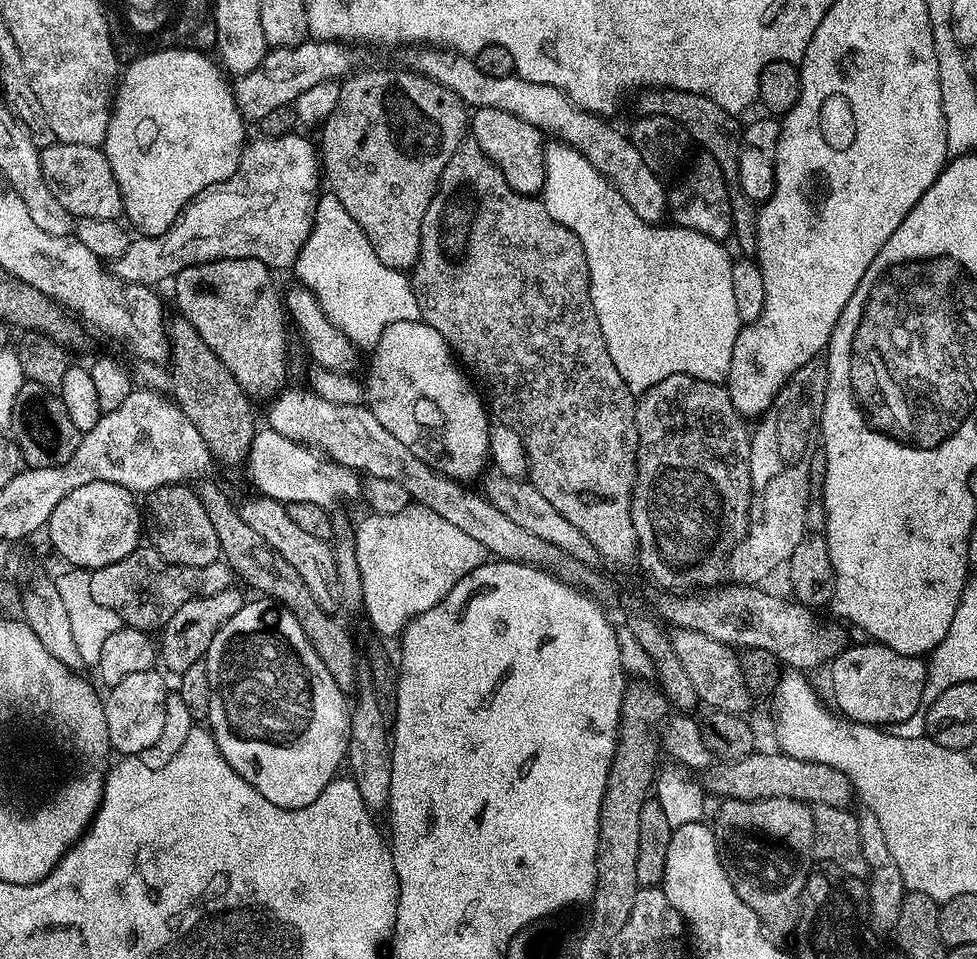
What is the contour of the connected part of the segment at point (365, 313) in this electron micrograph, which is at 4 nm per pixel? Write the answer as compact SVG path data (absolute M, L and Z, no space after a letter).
M351 220L347 227L333 234L332 248L328 244L313 243L312 260L305 259L305 269L297 267L295 272L300 279L297 281L308 287L314 298L318 298L326 318L330 318L330 322L346 334L350 343L360 350L372 350L382 338L382 330L386 330L386 326L420 319L418 298L414 298L409 277L386 266L378 254L374 254L374 246L370 246L362 226Z

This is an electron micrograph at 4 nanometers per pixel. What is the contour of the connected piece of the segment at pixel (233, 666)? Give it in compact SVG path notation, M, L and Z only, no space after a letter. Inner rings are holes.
M249 599L230 622L220 627L208 647L210 710L206 724L218 742L222 758L266 802L274 802L279 808L305 808L336 779L345 763L352 729L350 706L344 702L346 694L330 678L330 670L326 670L302 626L298 626L298 618L274 600L255 599Z

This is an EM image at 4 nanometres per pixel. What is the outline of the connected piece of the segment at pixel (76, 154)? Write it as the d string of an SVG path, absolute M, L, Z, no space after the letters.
M55 142L40 149L40 161L42 162L42 174L46 178L50 194L54 194L54 198L58 198L58 202L66 206L66 210L73 218L120 220L124 216L122 190L114 178L114 170L110 170L108 156L100 148Z

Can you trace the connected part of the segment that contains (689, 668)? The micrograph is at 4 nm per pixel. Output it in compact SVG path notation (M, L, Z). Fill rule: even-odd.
M676 628L670 636L674 650L680 655L682 666L690 682L694 682L696 699L701 705L722 712L747 713L750 693L744 680L744 671L740 668L739 655L729 645L714 642L714 638L706 638L698 630Z

